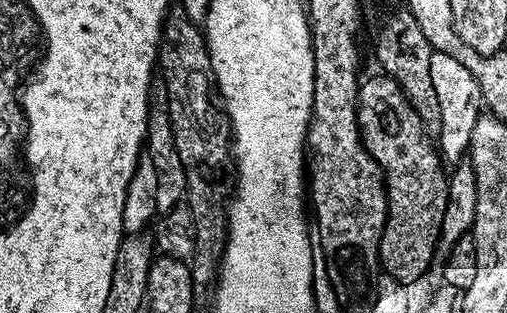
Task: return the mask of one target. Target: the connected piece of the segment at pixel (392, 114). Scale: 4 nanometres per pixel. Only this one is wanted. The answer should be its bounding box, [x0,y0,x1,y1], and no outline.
[359,74,448,286]

